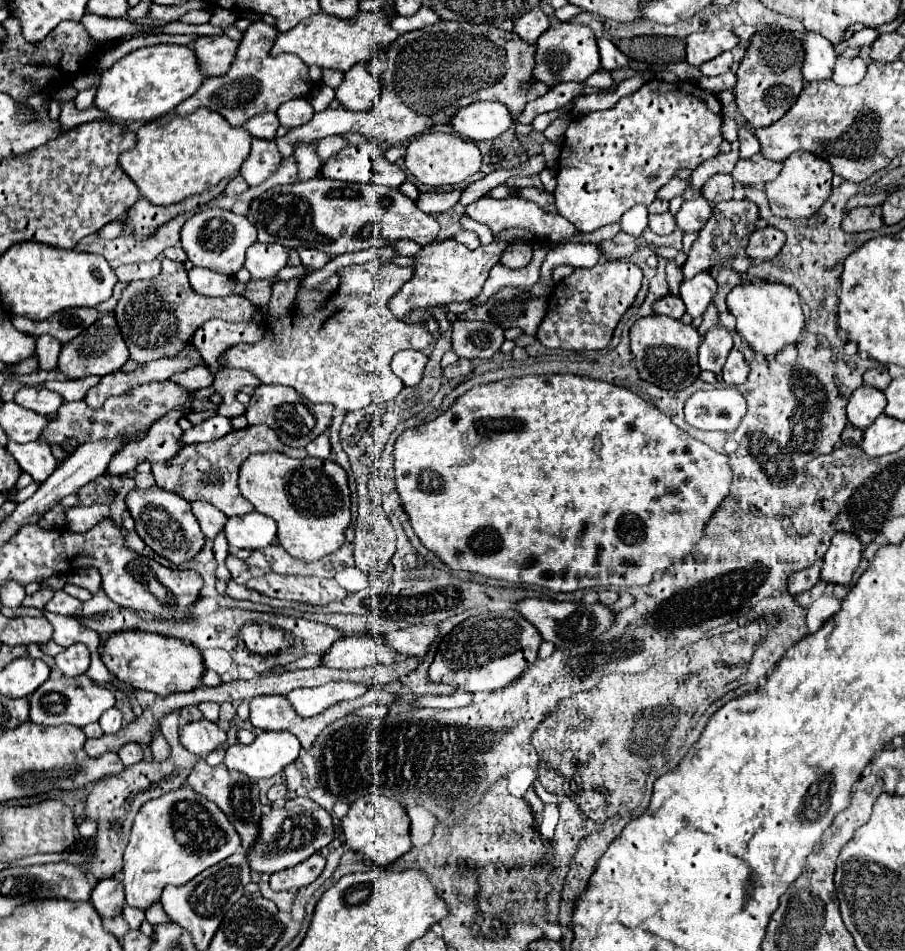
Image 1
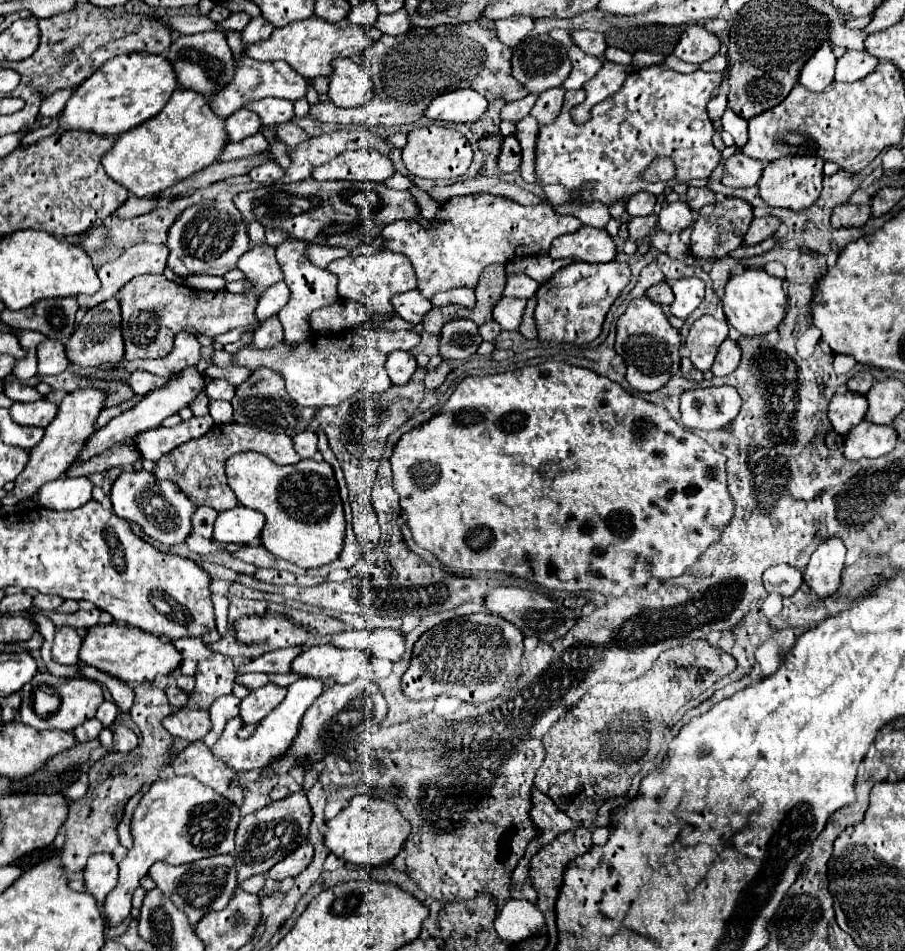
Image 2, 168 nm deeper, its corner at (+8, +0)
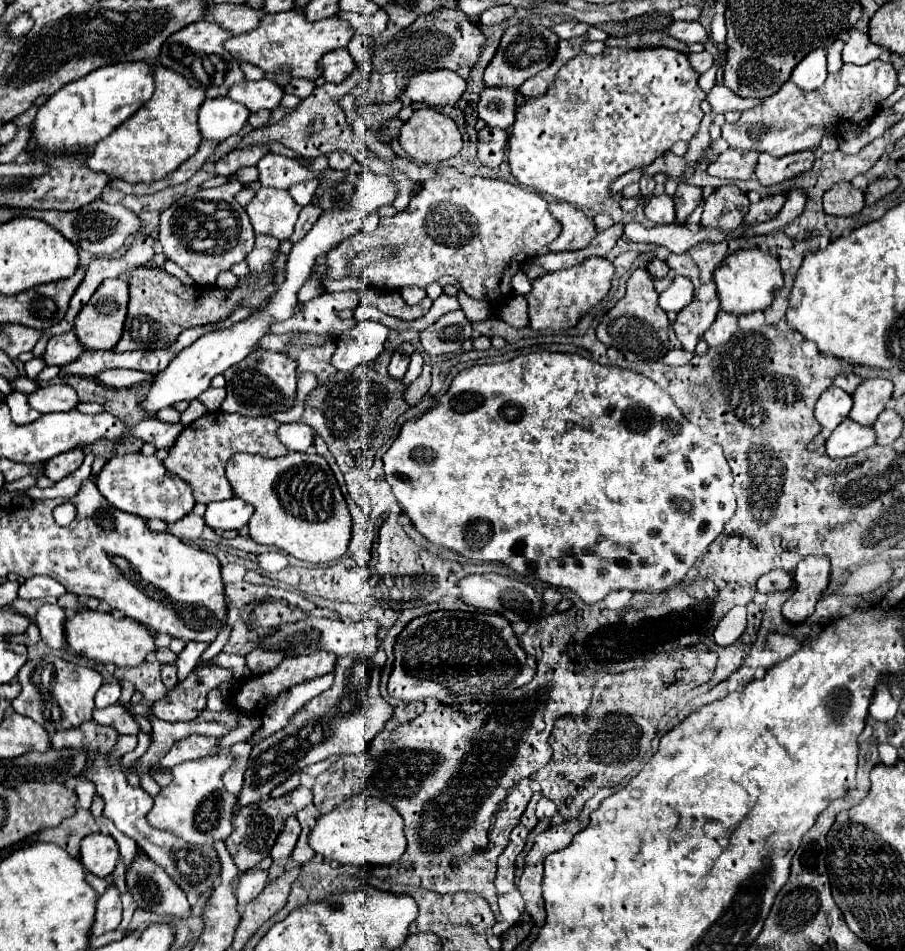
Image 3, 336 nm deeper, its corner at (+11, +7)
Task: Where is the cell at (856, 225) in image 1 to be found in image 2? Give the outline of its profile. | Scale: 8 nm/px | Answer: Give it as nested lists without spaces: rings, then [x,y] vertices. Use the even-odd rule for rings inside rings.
[[[842,203],[836,205],[832,211],[832,225],[838,227],[862,227],[870,219],[870,205],[854,205],[854,203]]]

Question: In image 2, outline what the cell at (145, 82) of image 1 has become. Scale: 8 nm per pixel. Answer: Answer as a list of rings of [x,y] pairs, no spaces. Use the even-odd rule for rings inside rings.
[[[118,55],[74,89],[66,107],[58,115],[58,129],[116,137],[160,113],[176,87],[174,69],[162,55]]]

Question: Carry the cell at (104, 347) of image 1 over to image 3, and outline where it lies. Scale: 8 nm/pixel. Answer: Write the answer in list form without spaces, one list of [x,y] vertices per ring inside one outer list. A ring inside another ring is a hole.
[[[125,278],[105,280],[75,318],[77,340],[87,350],[113,350],[115,344],[121,340],[121,334],[123,334],[123,322],[125,322],[125,314],[127,314],[127,300],[129,300],[129,288],[127,288]]]

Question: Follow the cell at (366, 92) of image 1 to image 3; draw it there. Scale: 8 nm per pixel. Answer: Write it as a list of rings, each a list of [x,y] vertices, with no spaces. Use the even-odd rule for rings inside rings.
[[[345,48],[327,52],[321,58],[321,66],[323,66],[325,82],[333,82],[333,84],[341,84],[343,80],[347,80],[347,76],[351,76],[351,72],[355,72],[355,60]]]

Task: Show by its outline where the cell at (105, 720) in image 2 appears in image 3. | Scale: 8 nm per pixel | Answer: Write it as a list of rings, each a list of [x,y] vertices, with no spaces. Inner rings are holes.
[[[115,682],[115,684],[103,684],[95,696],[95,706],[97,708],[107,708],[111,704],[117,704],[119,702],[119,696],[121,696],[121,686]]]

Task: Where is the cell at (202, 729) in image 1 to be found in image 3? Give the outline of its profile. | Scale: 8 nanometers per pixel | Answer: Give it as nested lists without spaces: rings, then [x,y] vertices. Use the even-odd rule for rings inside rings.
[[[195,668],[165,698],[155,702],[151,712],[165,722],[191,722],[207,708],[207,694],[231,678],[233,674],[227,668]]]

